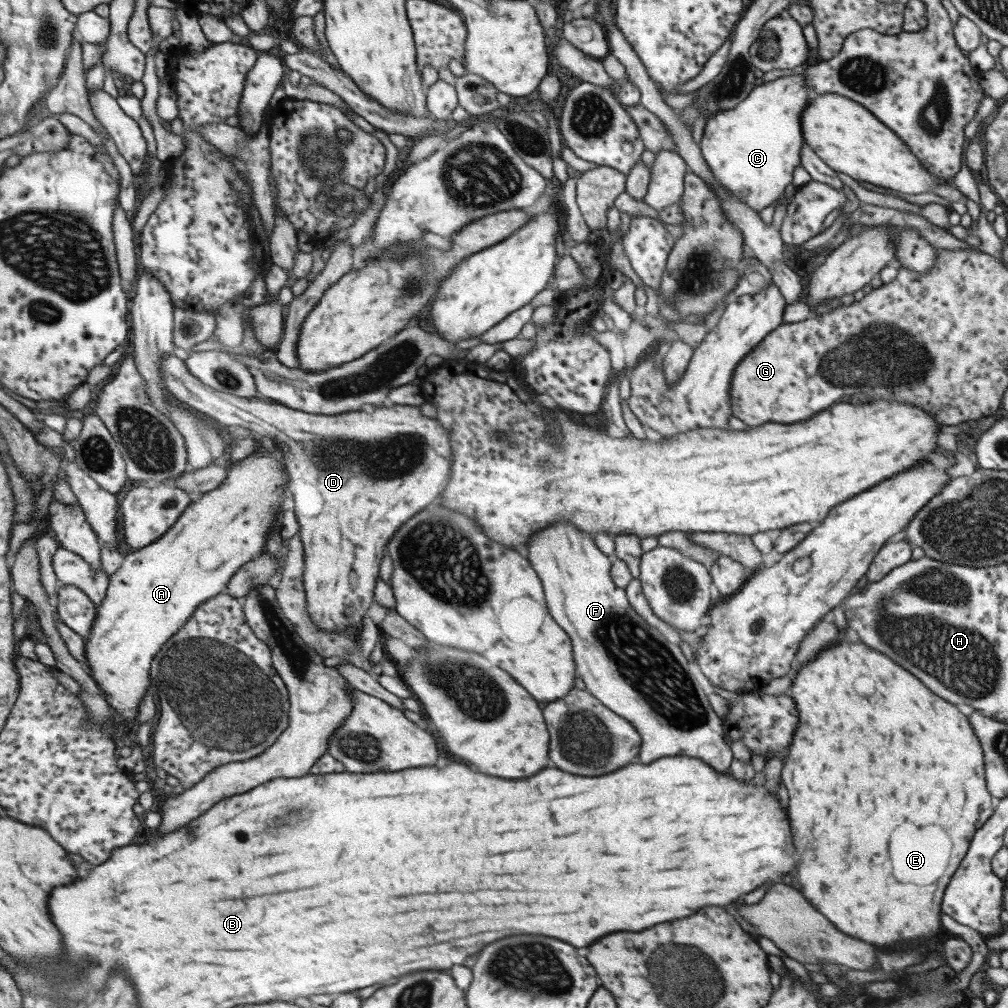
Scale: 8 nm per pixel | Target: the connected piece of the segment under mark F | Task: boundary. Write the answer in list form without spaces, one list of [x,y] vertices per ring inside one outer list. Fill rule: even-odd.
[[[555,522],[551,528],[543,528],[543,532],[531,540],[531,548],[527,548],[530,564],[538,579],[543,580],[542,588],[547,588],[550,615],[555,616],[555,622],[571,638],[575,672],[593,698],[627,719],[639,733],[641,764],[649,764],[661,756],[695,756],[715,770],[727,770],[732,759],[730,740],[724,734],[723,720],[713,713],[703,688],[695,678],[698,666],[689,664],[679,647],[665,640],[658,629],[650,627],[631,609],[624,589],[615,586],[611,580],[611,556],[603,554],[593,540],[591,536],[575,530],[573,524]]]

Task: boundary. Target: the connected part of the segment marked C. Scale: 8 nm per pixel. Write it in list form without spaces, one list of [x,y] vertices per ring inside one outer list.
[[[804,74],[778,77],[760,85],[755,85],[743,100],[726,111],[714,112],[704,126],[700,139],[700,151],[711,176],[717,182],[758,213],[762,208],[783,199],[785,187],[791,183],[793,169],[799,166],[799,154],[804,140],[800,127],[800,114],[808,104],[812,92],[806,87]]]

